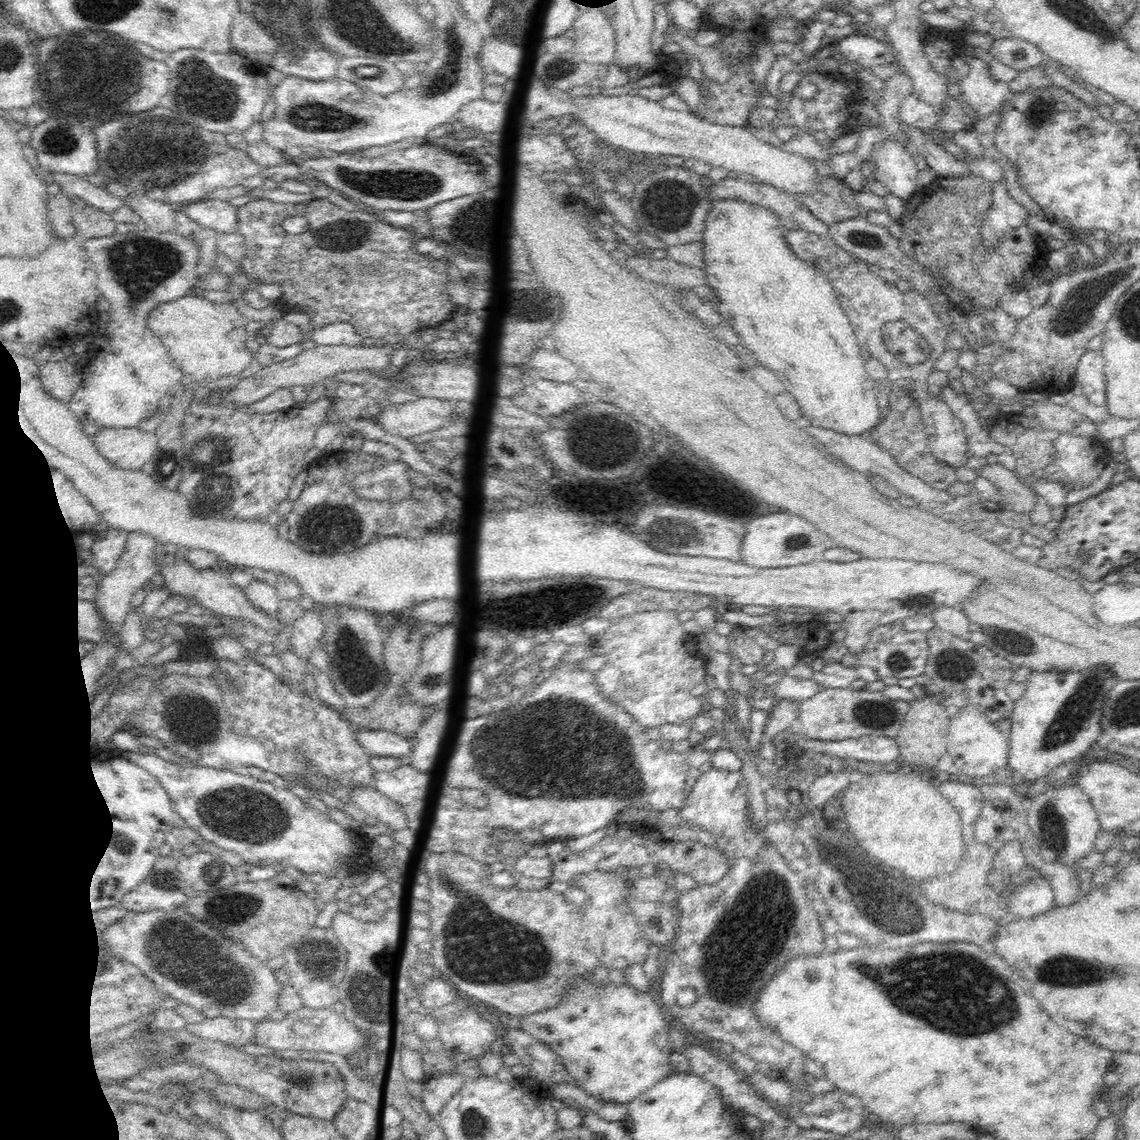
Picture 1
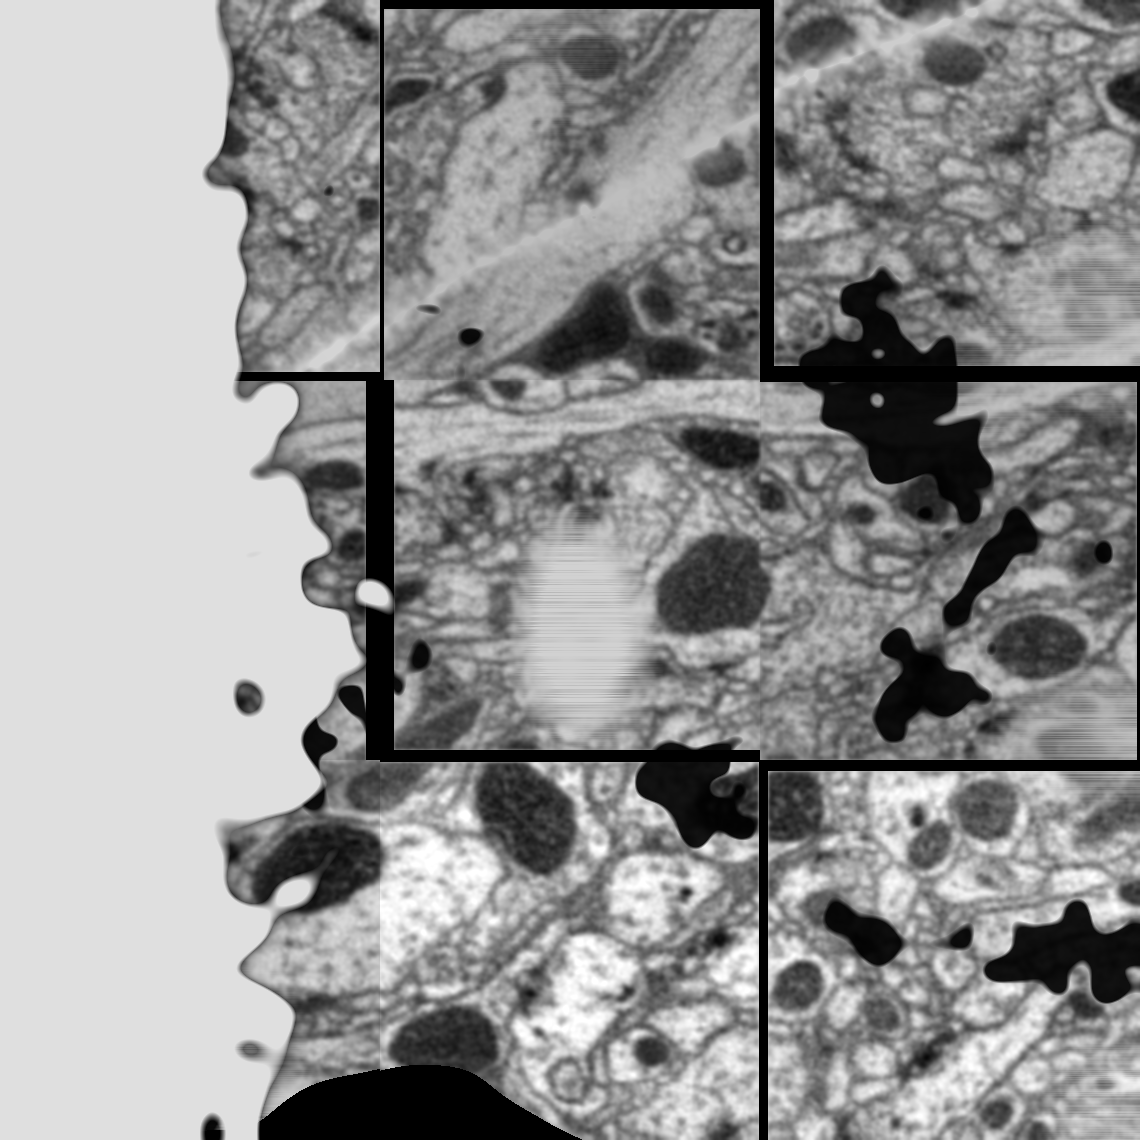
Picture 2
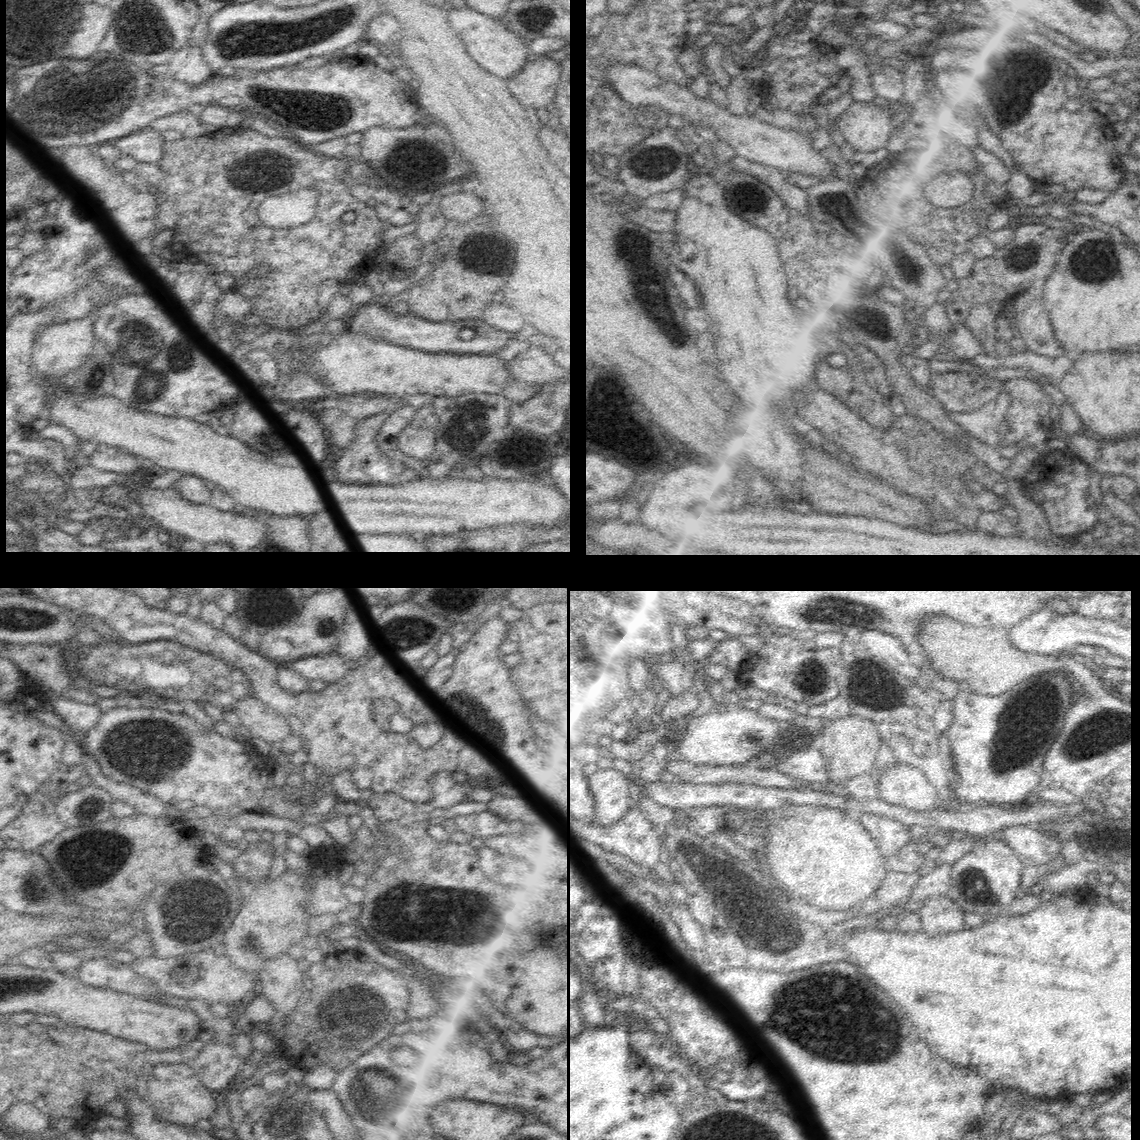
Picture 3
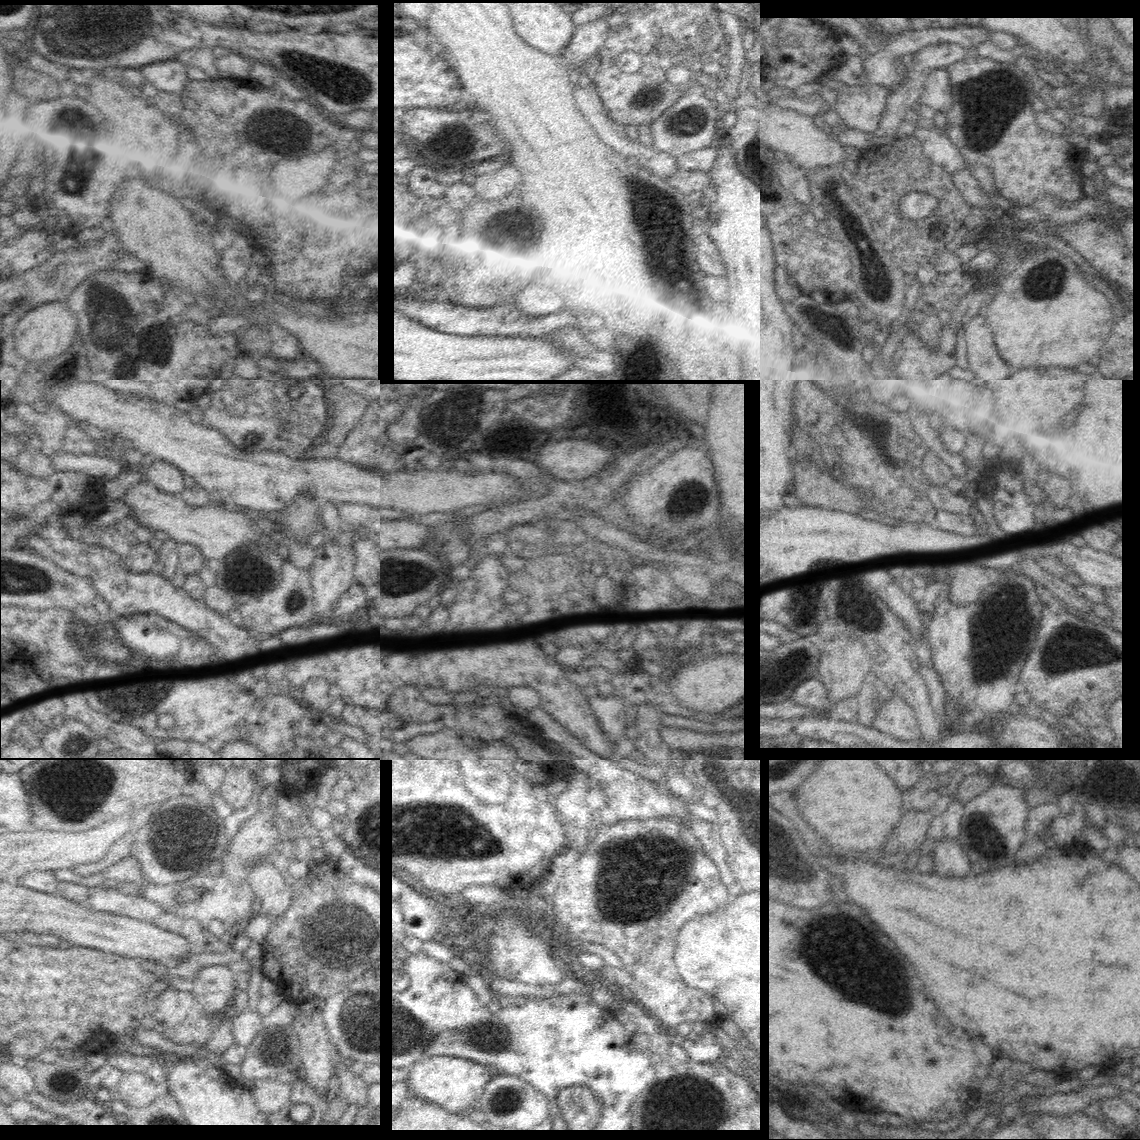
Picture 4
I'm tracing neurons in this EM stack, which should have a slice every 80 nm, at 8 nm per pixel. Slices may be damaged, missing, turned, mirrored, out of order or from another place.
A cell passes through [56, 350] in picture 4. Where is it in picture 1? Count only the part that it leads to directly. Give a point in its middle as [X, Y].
[129, 449]

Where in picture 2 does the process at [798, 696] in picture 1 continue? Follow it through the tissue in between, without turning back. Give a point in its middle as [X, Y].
[507, 551]

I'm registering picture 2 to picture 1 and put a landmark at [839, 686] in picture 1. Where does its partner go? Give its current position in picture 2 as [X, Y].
[445, 559]

